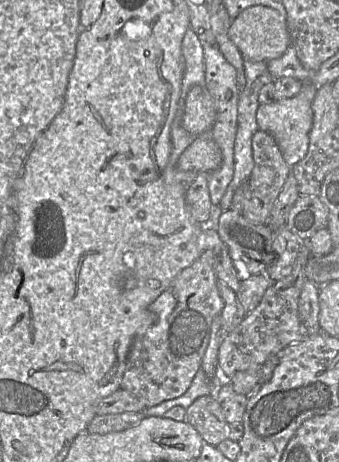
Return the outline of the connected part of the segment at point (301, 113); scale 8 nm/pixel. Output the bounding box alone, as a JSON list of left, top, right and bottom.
[256,84,317,167]

